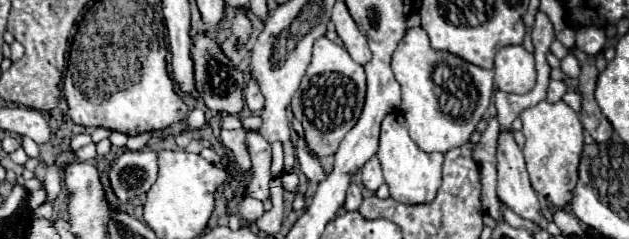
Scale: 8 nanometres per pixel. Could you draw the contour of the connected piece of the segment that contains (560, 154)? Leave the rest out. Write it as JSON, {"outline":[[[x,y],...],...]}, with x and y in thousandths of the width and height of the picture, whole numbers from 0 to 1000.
{"outline":[[[857,427],[847,452],[831,460],[831,561],[838,577],[831,611],[831,653],[844,778],[882,870],[898,870],[911,837],[911,795],[921,745],[921,669],[927,636],[927,519],[921,477],[914,477],[898,427],[873,435]]]}

